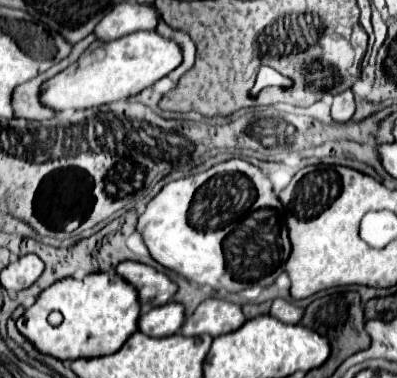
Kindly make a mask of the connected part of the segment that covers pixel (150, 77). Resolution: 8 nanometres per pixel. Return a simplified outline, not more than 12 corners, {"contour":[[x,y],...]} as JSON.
{"contour":[[157,32],[97,40],[47,80],[57,112],[109,104],[181,62]]}

